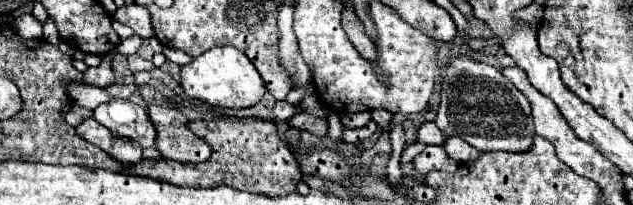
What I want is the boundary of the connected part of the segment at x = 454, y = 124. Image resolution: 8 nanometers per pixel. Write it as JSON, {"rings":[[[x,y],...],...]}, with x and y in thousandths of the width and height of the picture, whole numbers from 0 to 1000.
{"rings":[[[719,273],[700,341],[697,498],[687,595],[703,654],[725,663],[760,741],[829,741],[842,712],[845,663],[839,517],[829,459],[820,449],[785,332],[750,302],[741,273]]]}

